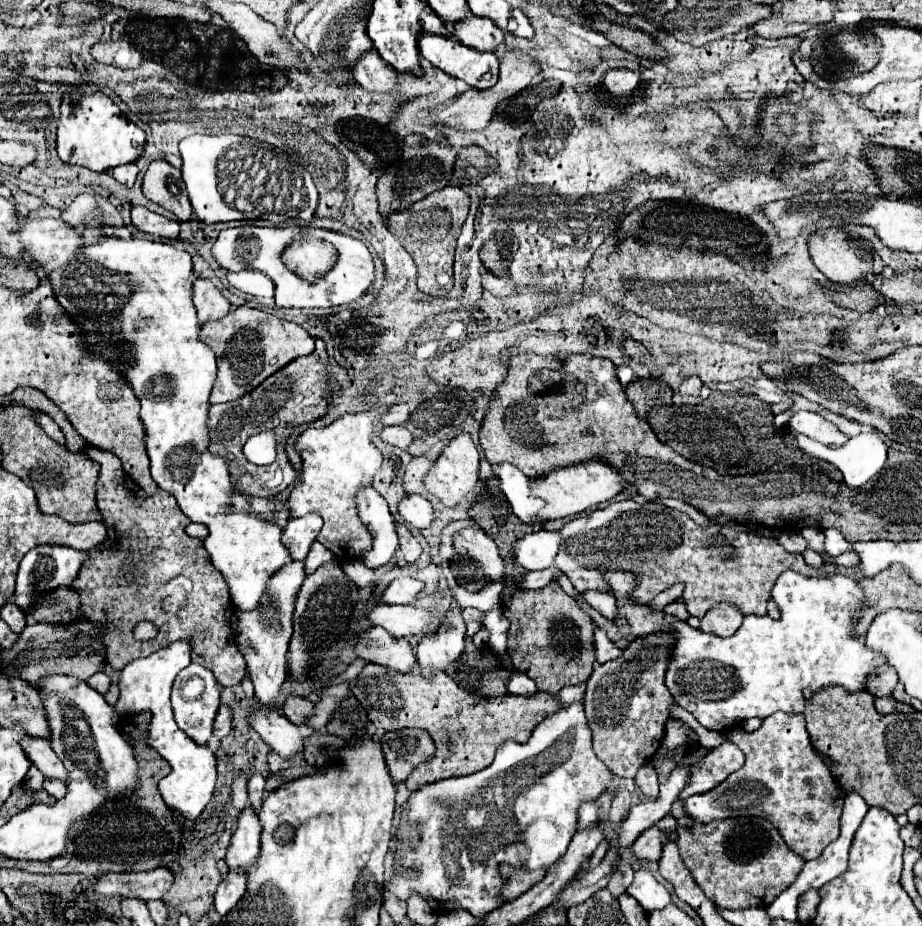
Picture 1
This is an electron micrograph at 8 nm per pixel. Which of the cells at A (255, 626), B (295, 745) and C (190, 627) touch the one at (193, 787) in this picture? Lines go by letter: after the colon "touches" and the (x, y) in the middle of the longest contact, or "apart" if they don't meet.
A: apart
B: apart
C: touches (163, 647)

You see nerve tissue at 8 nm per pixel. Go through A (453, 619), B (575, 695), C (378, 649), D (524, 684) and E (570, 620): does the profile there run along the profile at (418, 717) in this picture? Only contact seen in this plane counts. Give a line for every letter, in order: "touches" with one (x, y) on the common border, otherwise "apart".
A: touches (425, 677)
B: touches (560, 700)
C: touches (393, 669)
D: touches (523, 695)
E: touches (547, 692)

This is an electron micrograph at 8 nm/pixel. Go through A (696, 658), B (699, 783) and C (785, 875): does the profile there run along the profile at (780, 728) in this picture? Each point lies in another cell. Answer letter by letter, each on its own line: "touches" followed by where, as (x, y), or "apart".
A: touches (781, 711)
B: touches (728, 776)
C: touches (754, 816)

